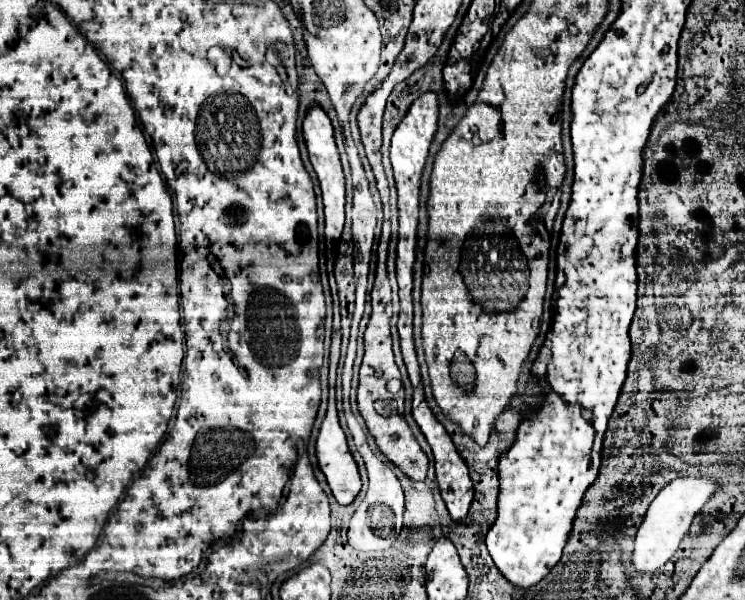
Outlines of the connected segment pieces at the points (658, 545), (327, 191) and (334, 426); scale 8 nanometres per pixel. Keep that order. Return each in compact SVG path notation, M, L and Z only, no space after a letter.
M679 477L665 485L659 495L649 505L645 519L635 535L635 549L631 553L631 565L637 573L653 573L661 569L677 551L681 539L687 535L693 517L719 489L719 479L715 477Z
M311 105L305 121L303 121L303 135L307 141L309 149L309 159L311 165L317 173L321 193L323 193L323 205L325 205L325 239L339 239L343 233L343 223L345 223L345 175L341 169L341 159L339 151L333 139L333 127L327 117L327 113L319 105Z
M325 415L315 449L319 469L323 471L333 497L339 505L351 505L361 491L361 477L337 415Z

